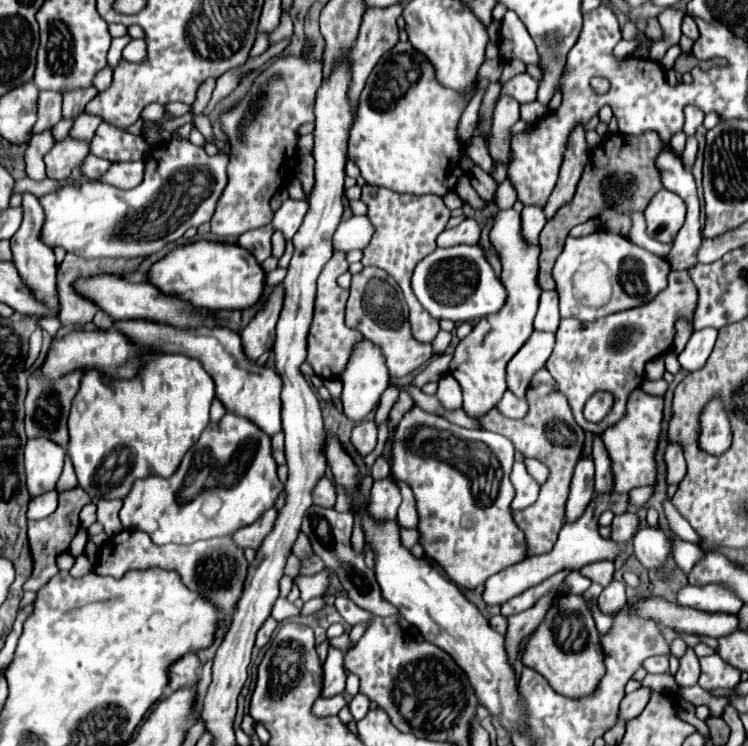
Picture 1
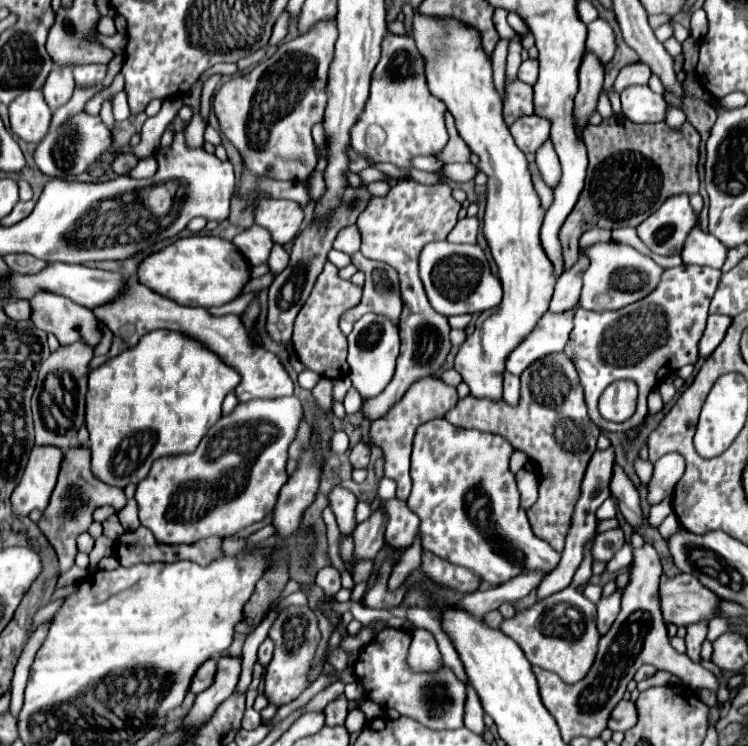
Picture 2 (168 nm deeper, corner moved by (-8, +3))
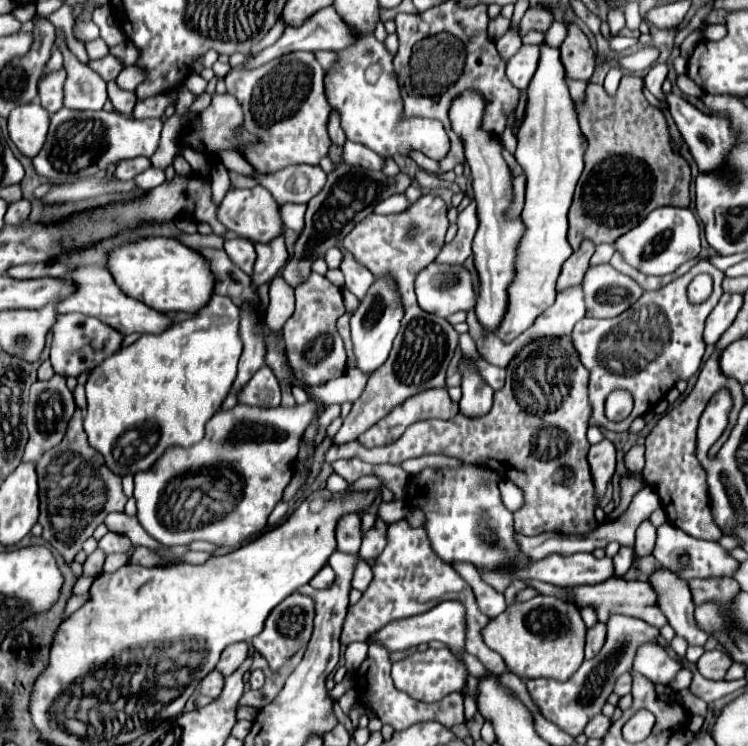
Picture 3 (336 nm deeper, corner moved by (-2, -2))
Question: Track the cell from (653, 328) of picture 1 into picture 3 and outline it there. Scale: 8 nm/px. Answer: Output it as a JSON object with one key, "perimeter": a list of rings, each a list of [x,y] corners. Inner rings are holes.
{"perimeter":[[[702,260],[700,264],[692,266],[684,276],[672,280],[670,284],[644,292],[634,306],[630,306],[626,312],[622,312],[616,318],[582,318],[576,322],[570,338],[572,346],[576,348],[580,362],[590,372],[588,382],[588,398],[590,398],[590,426],[604,426],[612,432],[628,432],[634,418],[646,414],[650,406],[654,408],[656,402],[668,394],[674,384],[684,378],[688,380],[702,364],[704,356],[704,342],[702,342],[702,330],[704,320],[716,306],[718,298],[722,296],[722,278],[724,272],[716,270],[712,264]],[[698,274],[710,274],[714,280],[714,290],[708,300],[700,304],[692,304],[688,300],[688,284]],[[624,388],[630,390],[634,396],[634,410],[630,418],[622,422],[608,422],[604,416],[604,400],[610,390]]]}

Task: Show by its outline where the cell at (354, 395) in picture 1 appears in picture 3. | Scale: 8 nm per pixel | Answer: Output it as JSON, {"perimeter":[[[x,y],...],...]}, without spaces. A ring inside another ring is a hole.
{"perimeter":[[[378,278],[350,320],[352,352],[356,358],[358,370],[372,376],[386,362],[386,358],[392,350],[392,342],[400,328],[400,320],[402,320],[402,304],[398,302],[398,294],[394,294],[394,290],[390,290],[390,282],[382,282]]]}

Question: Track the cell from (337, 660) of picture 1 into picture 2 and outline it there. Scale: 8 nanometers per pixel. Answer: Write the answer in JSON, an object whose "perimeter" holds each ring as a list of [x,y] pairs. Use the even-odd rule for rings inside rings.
{"perimeter":[[[342,695],[340,699],[328,703],[328,707],[324,709],[324,715],[326,715],[326,725],[328,725],[328,727],[344,725],[346,715],[348,715],[348,701],[346,701],[346,697]]]}

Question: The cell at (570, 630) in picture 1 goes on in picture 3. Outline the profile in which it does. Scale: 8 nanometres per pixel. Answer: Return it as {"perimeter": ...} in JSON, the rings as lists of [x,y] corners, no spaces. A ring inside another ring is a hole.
{"perimeter":[[[534,596],[528,602],[514,602],[504,610],[498,618],[490,620],[488,626],[484,628],[484,638],[486,644],[498,652],[508,670],[520,678],[554,678],[558,682],[566,682],[578,666],[584,662],[584,646],[586,646],[586,624],[580,618],[580,608],[574,606],[572,602],[558,600],[554,596]]]}

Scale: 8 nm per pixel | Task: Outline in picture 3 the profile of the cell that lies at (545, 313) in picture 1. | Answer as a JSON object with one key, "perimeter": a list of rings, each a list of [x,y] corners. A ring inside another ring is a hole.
{"perimeter":[[[590,240],[582,242],[582,246],[562,266],[562,272],[560,272],[558,282],[556,282],[558,292],[562,292],[566,288],[572,288],[572,286],[578,286],[582,282],[592,254],[594,254],[594,244]]]}

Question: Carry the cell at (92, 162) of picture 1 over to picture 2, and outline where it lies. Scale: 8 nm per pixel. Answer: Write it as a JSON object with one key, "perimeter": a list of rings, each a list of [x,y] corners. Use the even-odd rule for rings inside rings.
{"perimeter":[[[122,153],[116,157],[116,161],[112,163],[112,169],[118,173],[118,175],[128,175],[132,171],[132,167],[136,167],[136,161],[140,161],[136,155],[132,153]]]}

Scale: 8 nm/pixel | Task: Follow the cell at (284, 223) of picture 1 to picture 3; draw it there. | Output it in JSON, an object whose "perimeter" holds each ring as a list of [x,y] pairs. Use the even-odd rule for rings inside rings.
{"perimeter":[[[254,186],[254,188],[232,188],[226,192],[224,200],[220,202],[218,208],[218,220],[228,228],[234,230],[238,236],[248,238],[252,242],[272,242],[274,238],[278,238],[280,234],[284,234],[284,222],[280,218],[280,208],[276,204],[276,200],[272,198],[272,194],[262,188],[262,186]]]}

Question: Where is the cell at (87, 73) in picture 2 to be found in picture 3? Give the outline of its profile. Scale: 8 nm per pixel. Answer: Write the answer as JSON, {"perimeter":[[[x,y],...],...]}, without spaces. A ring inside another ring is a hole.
{"perimeter":[[[108,54],[106,58],[100,58],[100,60],[88,62],[86,66],[92,68],[94,72],[98,72],[106,82],[112,82],[120,74],[120,70],[122,70],[122,64],[112,54]]]}

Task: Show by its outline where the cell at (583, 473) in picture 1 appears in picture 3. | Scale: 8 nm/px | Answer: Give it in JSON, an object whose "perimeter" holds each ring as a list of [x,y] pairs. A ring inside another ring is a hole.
{"perimeter":[[[602,440],[600,444],[594,444],[588,452],[588,464],[590,464],[592,480],[594,480],[594,496],[600,502],[614,476],[614,466],[616,466],[614,444],[610,440]]]}

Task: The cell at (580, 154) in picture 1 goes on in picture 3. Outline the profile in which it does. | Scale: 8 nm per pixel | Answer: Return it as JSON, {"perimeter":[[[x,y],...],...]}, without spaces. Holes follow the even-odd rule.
{"perimeter":[[[568,24],[568,36],[562,42],[560,50],[562,50],[562,64],[566,66],[566,76],[570,80],[588,82],[596,66],[596,54],[590,48],[586,34],[576,24]]]}

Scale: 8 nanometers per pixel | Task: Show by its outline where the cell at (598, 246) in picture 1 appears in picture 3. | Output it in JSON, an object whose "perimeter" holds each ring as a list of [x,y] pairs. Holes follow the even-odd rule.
{"perimeter":[[[610,264],[590,266],[582,280],[582,290],[584,290],[584,298],[586,298],[586,316],[592,316],[592,318],[614,318],[614,316],[622,314],[624,310],[628,310],[644,292],[636,280],[618,272]]]}

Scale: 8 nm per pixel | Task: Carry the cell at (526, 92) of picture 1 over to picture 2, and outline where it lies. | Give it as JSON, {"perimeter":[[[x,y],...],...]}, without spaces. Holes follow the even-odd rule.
{"perimeter":[[[526,59],[518,69],[518,79],[528,85],[534,85],[536,77],[538,77],[538,59]]]}

